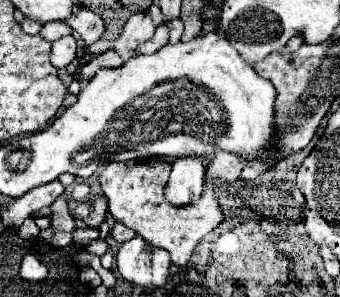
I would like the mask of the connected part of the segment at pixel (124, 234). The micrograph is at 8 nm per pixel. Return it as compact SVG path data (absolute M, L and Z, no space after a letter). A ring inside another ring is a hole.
M115 224L115 228L111 230L111 236L113 236L113 240L117 240L119 244L121 242L127 242L127 240L131 240L133 236L137 236L133 230L129 230L129 228L125 228L123 224Z

